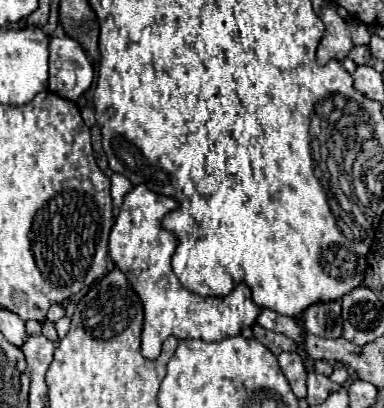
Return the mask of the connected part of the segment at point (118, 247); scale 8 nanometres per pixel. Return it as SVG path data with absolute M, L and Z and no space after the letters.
M144 184L134 186L126 196L112 226L108 252L114 264L126 274L132 282L132 288L138 292L144 304L144 328L142 328L142 356L148 360L156 360L162 348L162 342L168 336L184 338L200 338L206 342L224 340L230 336L238 336L244 328L256 324L262 308L252 302L250 288L240 284L226 296L198 296L186 290L176 274L172 272L172 254L176 250L176 236L162 228L162 218L176 210L178 202L170 196L158 196L148 190Z

